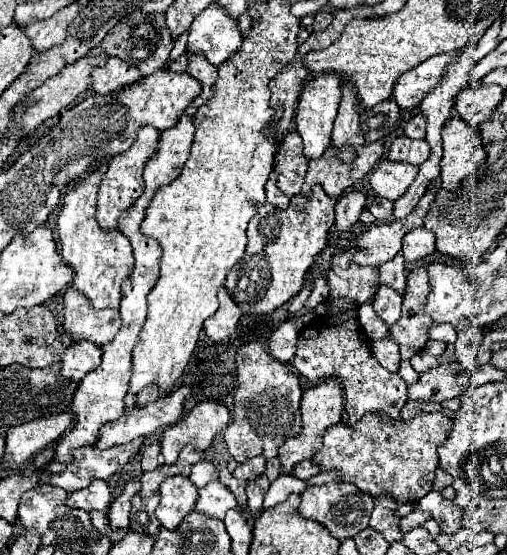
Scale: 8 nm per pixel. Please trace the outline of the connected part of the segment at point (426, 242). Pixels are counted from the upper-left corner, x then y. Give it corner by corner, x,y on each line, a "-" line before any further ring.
416,228
416,230
410,230
406,236
404,236
404,248
402,248
402,256
406,262
416,262
416,260
422,260
424,256
432,254
436,250
436,244
434,244
434,234
426,228

